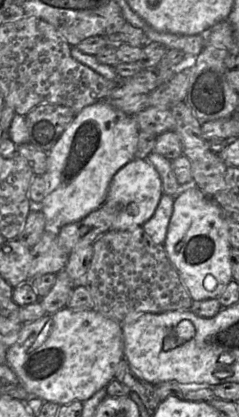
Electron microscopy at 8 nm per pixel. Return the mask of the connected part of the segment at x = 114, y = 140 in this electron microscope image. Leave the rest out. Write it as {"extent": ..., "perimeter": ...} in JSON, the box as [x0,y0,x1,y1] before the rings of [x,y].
{"extent":[30,101,139,228],"perimeter":[[[99,101],[83,108],[49,151],[48,169],[41,175],[47,183],[46,194],[41,203],[30,200],[30,210],[42,211],[50,225],[61,228],[66,224],[82,220],[101,207],[114,174],[135,158],[139,131],[134,115],[127,115],[106,101]]]}

